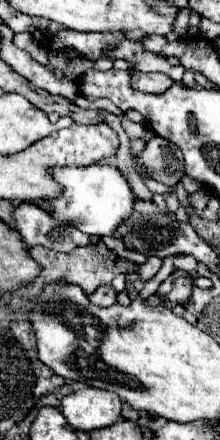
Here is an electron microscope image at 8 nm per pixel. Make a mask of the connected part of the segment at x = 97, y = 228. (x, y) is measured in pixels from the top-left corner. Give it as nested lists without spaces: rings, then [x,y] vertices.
[[[89,164],[89,166],[53,166],[51,178],[61,186],[57,198],[41,200],[39,206],[45,208],[59,222],[71,224],[77,230],[91,236],[109,236],[113,230],[129,216],[133,208],[135,194],[121,174],[119,168],[109,164]]]

